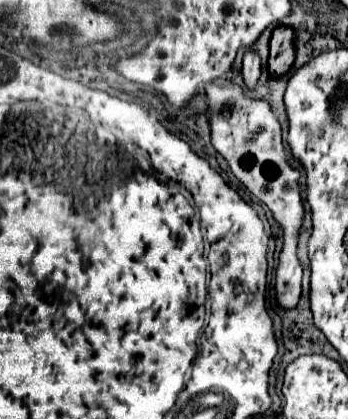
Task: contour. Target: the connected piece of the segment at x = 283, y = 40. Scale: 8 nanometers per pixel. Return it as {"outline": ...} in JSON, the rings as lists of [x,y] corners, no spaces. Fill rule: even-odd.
{"outline":[[[278,25],[270,39],[270,59],[268,71],[270,75],[284,75],[294,63],[296,57],[296,33],[292,27]]]}

